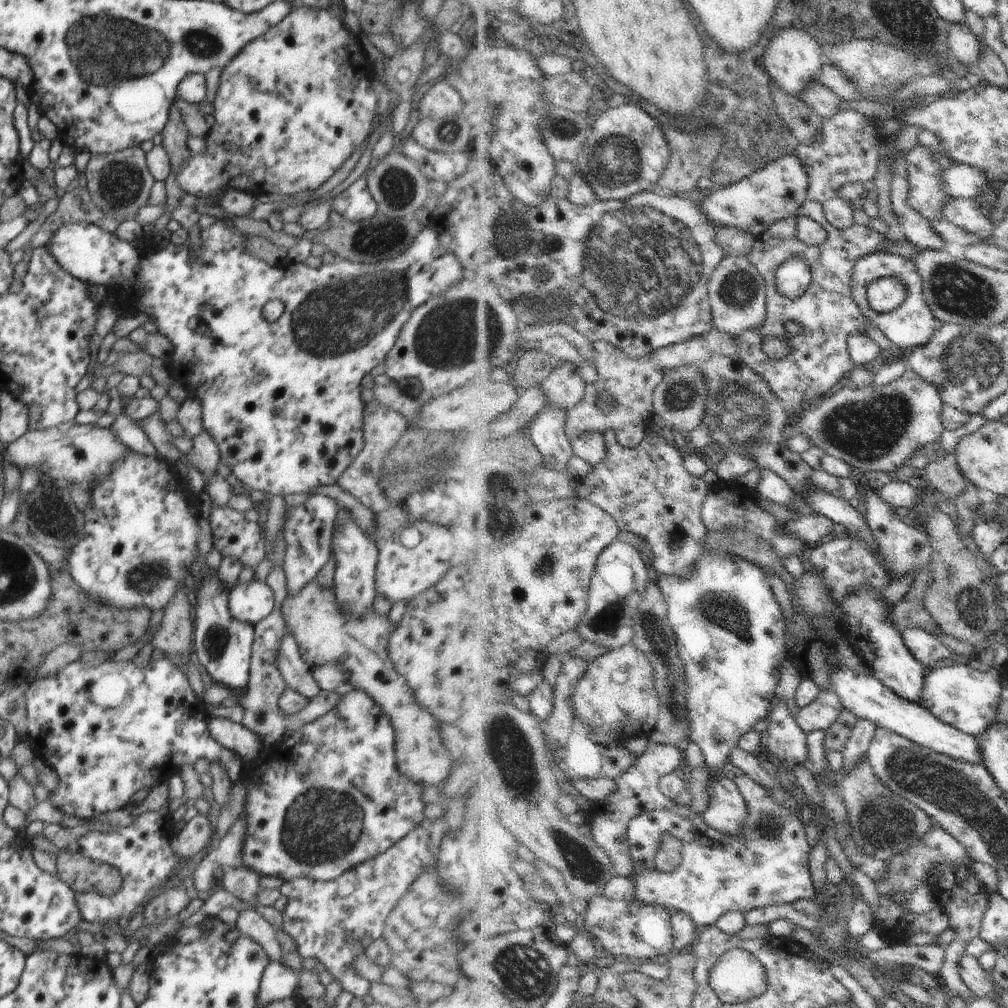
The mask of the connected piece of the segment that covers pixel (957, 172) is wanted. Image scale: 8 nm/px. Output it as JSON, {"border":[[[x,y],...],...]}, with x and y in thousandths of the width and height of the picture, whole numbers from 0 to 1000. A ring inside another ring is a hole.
{"border":[[[940,164],[936,171],[935,188],[942,195],[953,197],[968,196],[977,184],[977,175],[967,166],[959,164]]]}

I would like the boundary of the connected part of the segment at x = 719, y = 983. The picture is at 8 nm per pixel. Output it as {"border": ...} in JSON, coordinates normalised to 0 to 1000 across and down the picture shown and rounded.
{"border":[[[732,940],[715,950],[705,973],[718,993],[730,997],[758,988],[765,972],[762,961],[748,945]]]}

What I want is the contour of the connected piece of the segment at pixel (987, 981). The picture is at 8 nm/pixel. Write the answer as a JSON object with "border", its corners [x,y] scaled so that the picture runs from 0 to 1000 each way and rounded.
{"border":[[[956,945],[949,954],[949,963],[956,976],[969,989],[989,989],[991,981],[983,966],[981,967],[972,955],[972,951]]]}

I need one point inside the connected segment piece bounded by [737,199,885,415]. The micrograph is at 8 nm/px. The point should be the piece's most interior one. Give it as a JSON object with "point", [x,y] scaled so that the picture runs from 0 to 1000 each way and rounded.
{"point":[814,358]}

